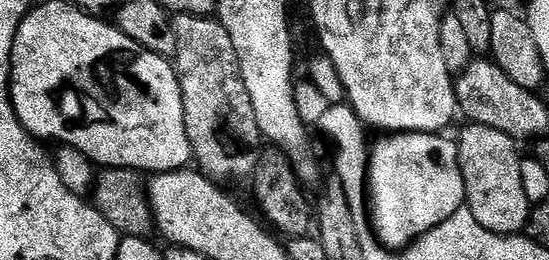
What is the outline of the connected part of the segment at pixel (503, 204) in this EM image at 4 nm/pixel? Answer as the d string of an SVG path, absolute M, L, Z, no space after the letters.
M474 123L466 127L468 129L457 137L459 166L467 192L466 208L473 211L473 219L477 219L481 227L498 237L522 234L531 218L533 205L525 195L525 186L521 181L524 158L519 155L520 146L509 135L493 131L493 127Z

